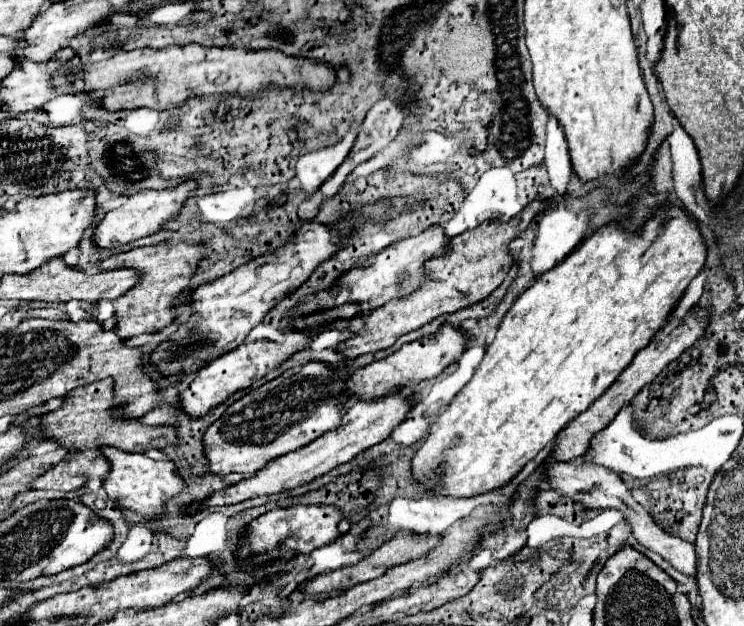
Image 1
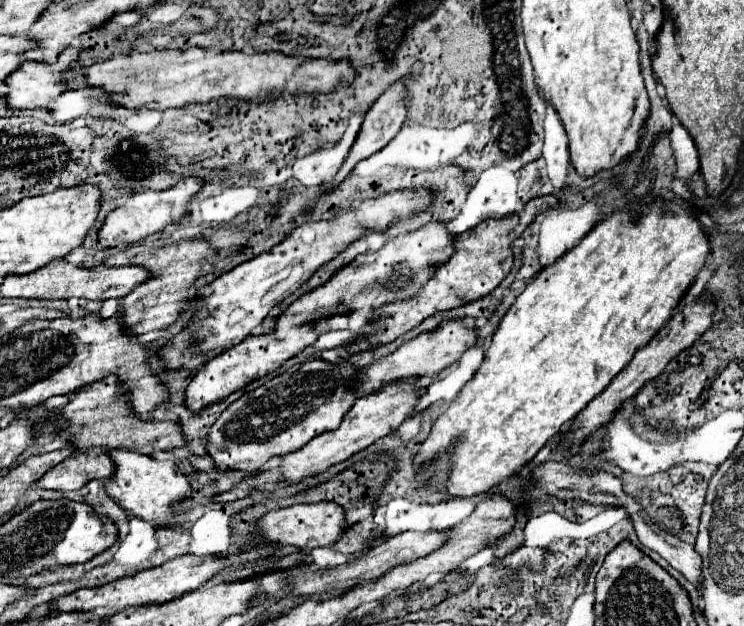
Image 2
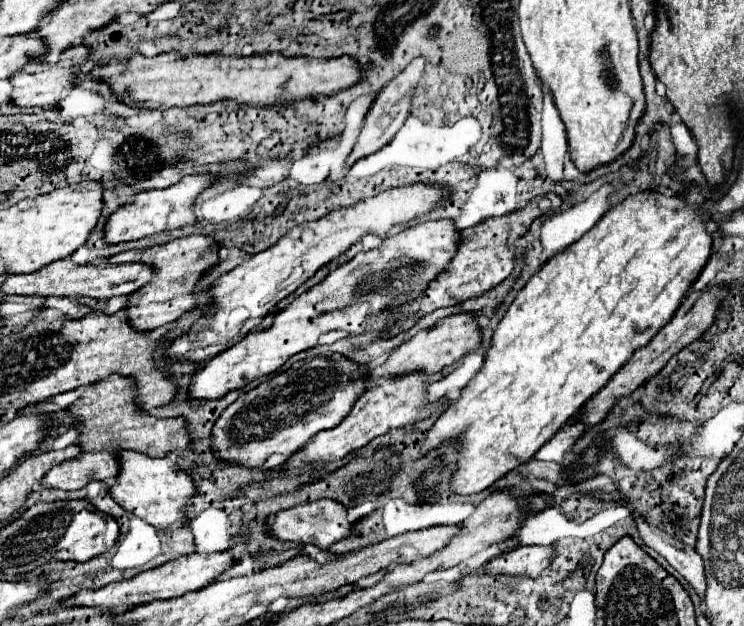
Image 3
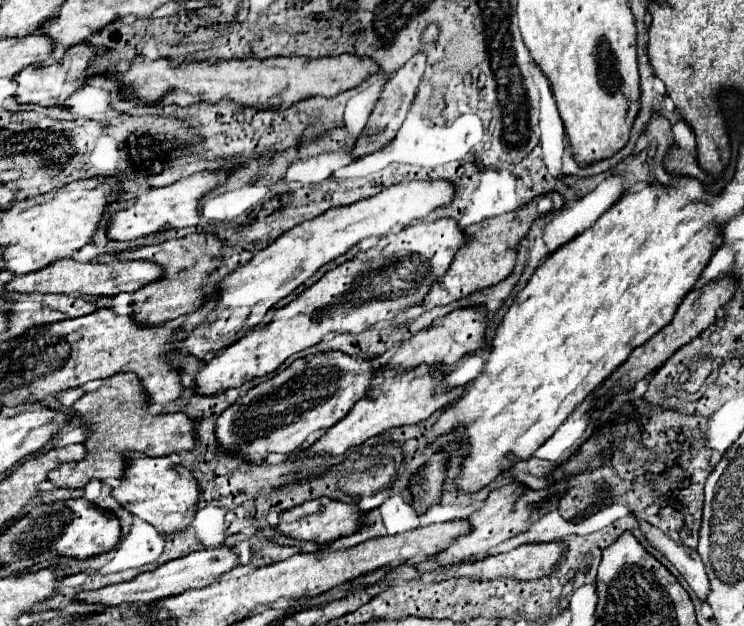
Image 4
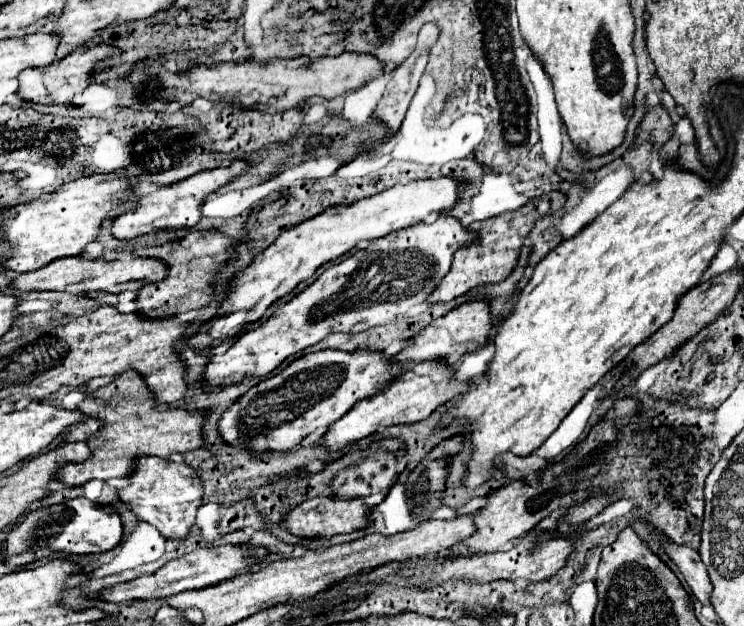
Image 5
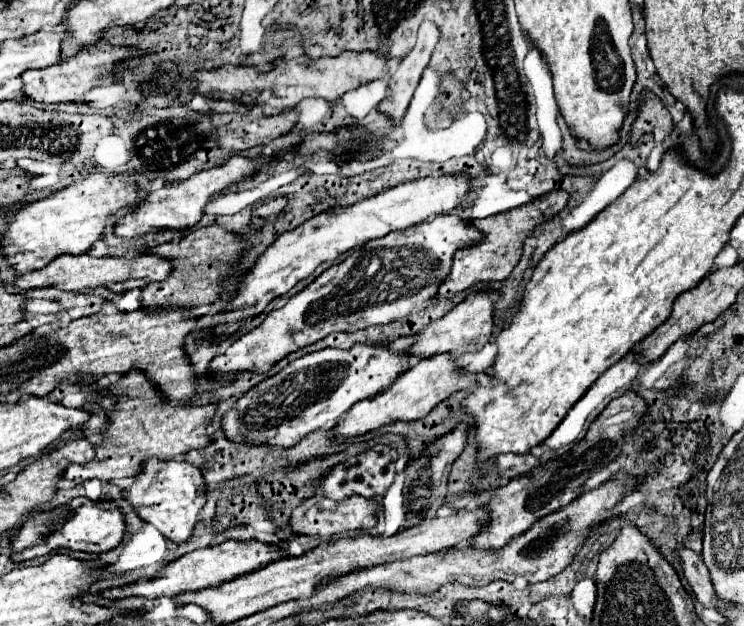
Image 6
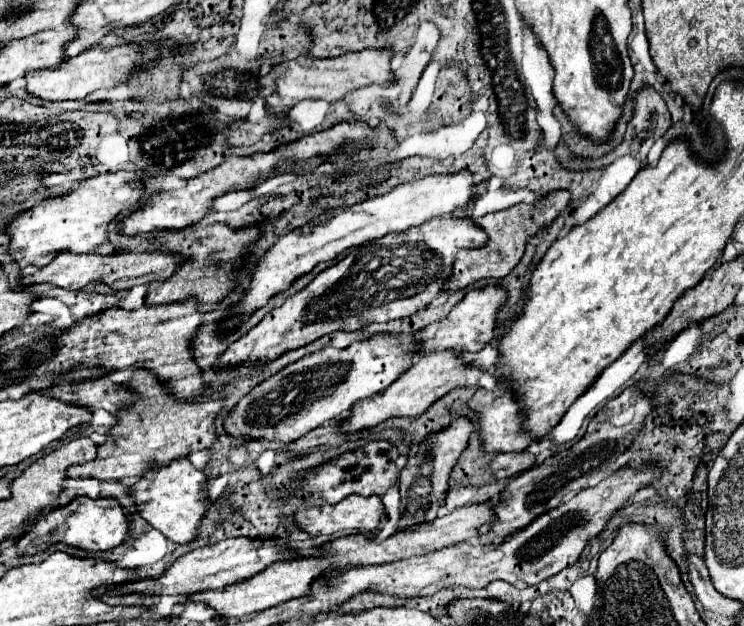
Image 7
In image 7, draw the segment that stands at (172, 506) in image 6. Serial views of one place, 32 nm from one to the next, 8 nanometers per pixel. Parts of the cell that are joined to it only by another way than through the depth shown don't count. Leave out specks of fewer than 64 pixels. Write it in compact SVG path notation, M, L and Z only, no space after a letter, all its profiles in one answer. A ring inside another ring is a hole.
M186 458L174 460L168 466L158 470L146 472L134 486L134 502L148 524L160 530L168 540L176 544L190 544L198 536L198 526L206 514L206 498L204 498L204 484L210 480L204 472L196 470Z

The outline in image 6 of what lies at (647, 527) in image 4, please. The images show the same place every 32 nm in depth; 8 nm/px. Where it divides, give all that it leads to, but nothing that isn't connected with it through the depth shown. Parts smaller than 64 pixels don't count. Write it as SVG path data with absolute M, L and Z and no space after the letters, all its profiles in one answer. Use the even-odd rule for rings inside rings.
M680 548L678 550L678 558L682 560L682 566L684 566L684 572L686 572L686 580L692 586L698 602L704 608L718 610L722 600L718 598L718 594L712 588L712 582L710 582L710 576L708 576L708 568L702 562L702 556L698 556L696 552L692 552L688 548Z

